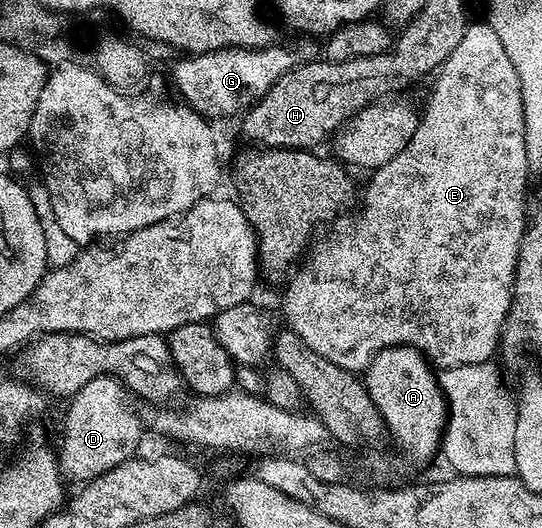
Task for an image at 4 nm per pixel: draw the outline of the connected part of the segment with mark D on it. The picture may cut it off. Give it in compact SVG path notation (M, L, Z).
M100 375L69 400L65 411L65 436L59 448L59 464L62 476L80 481L93 480L112 467L127 462L134 455L141 441L141 421L133 407L130 392L120 379Z

